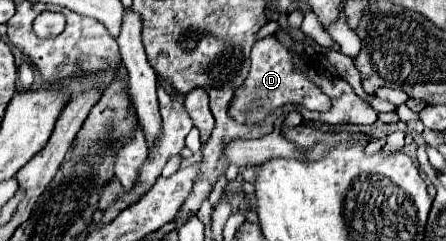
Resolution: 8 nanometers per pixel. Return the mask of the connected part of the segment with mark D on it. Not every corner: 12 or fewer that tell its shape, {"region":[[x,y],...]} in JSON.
{"region":[[275,36],[253,46],[249,78],[229,114],[257,124],[301,104],[325,112],[329,98]]}

